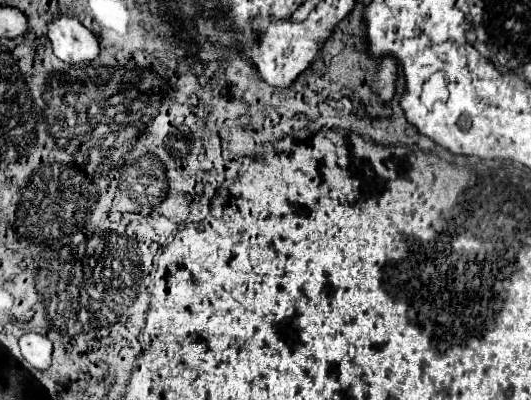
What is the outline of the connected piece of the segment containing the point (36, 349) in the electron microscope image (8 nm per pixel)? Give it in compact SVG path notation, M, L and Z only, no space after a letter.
M25 333L19 339L19 347L23 357L35 367L35 369L49 369L51 365L51 353L53 353L53 345L47 337L39 335L39 333Z

